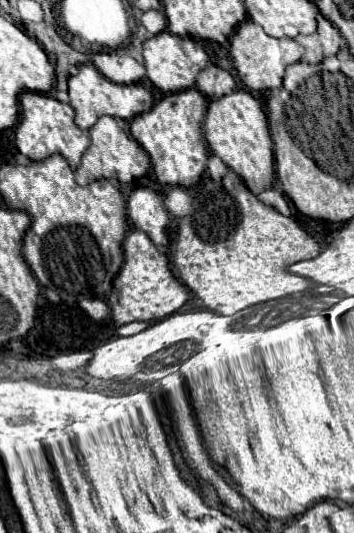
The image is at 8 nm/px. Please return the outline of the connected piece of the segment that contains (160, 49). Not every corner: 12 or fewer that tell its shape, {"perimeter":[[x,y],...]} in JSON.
{"perimeter":[[168,30],[144,40],[146,76],[164,92],[192,88],[208,54]]}

